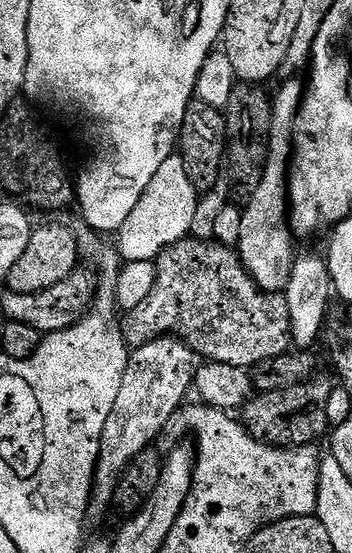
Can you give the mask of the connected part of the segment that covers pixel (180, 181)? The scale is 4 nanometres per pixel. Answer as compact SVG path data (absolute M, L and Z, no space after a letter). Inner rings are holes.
M173 154L166 158L158 174L154 174L154 182L146 186L146 194L142 194L138 206L134 206L134 214L130 214L130 218L126 218L120 227L118 253L121 261L155 261L172 244L185 239L191 230L197 201L198 189L190 182L183 156Z

